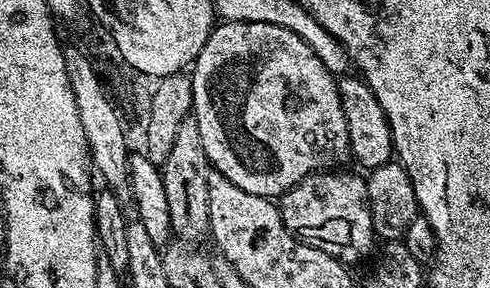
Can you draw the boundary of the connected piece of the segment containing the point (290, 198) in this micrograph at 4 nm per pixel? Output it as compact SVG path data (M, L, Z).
M321 171L303 177L297 185L283 193L278 208L284 226L292 232L293 237L326 251L326 255L351 263L373 252L372 241L375 242L377 236L372 229L368 210L365 178L359 172L344 172L348 171Z

